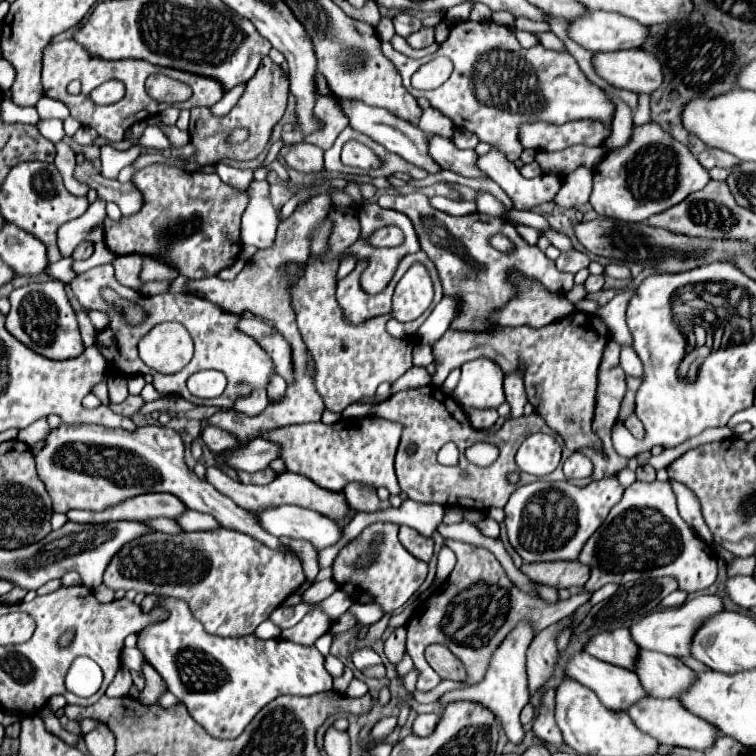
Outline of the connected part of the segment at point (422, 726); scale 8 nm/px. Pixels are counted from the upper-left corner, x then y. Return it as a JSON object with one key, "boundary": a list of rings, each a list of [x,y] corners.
{"boundary":[[[433,713],[417,715],[415,721],[413,721],[413,733],[415,733],[415,735],[421,735],[421,737],[429,735],[429,733],[435,729],[437,719],[439,719],[439,715],[433,715]]]}

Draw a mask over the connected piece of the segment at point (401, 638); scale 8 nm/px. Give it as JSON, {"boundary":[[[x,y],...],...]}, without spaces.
{"boundary":[[[397,627],[387,639],[385,639],[385,657],[397,665],[405,653],[405,627]]]}

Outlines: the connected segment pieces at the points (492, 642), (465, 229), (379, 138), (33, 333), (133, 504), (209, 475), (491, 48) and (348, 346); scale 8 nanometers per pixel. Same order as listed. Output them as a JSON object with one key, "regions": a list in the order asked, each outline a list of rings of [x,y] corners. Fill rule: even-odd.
{"regions":[[[[445,539],[445,545],[453,549],[457,555],[457,565],[451,571],[451,575],[443,581],[441,587],[425,601],[423,609],[413,613],[407,621],[407,653],[411,655],[415,667],[419,669],[419,679],[417,679],[417,691],[431,691],[441,683],[441,677],[435,675],[435,671],[429,667],[425,661],[425,649],[431,643],[441,643],[451,649],[455,657],[463,663],[467,677],[465,685],[475,685],[483,679],[491,655],[497,649],[497,645],[509,635],[509,631],[521,621],[529,619],[533,621],[533,627],[541,631],[543,627],[549,627],[563,617],[571,615],[575,609],[579,609],[583,603],[591,599],[591,591],[581,591],[577,595],[571,595],[565,601],[555,601],[547,603],[543,597],[533,597],[519,587],[511,583],[511,579],[505,575],[503,567],[495,559],[495,555],[483,547],[475,547],[463,541],[453,541]],[[475,593],[483,593],[483,603]]],[[[385,193],[377,199],[377,205],[385,209],[397,209],[411,219],[421,249],[427,253],[427,257],[433,261],[439,273],[443,295],[459,299],[459,311],[451,321],[451,329],[455,331],[493,331],[499,327],[497,323],[487,325],[485,315],[489,315],[489,311],[495,311],[497,307],[503,307],[509,299],[513,299],[513,295],[517,295],[517,291],[513,291],[513,283],[509,283],[509,271],[517,271],[525,275],[525,279],[533,279],[541,283],[547,291],[561,295],[565,295],[575,285],[573,275],[561,273],[555,267],[555,261],[547,259],[537,245],[529,245],[515,231],[515,227],[511,223],[505,223],[503,219],[493,219],[491,215],[481,213],[453,217],[433,209],[423,193],[411,193],[411,195]],[[495,233],[505,233],[515,243],[515,251],[501,253],[493,249],[489,245],[489,237]]],[[[321,73],[315,75],[315,91],[317,91],[317,97],[329,97],[329,99],[333,99],[333,101],[339,105],[341,113],[349,119],[349,125],[351,125],[355,131],[359,131],[359,133],[375,139],[375,141],[377,141],[379,145],[383,145],[387,151],[397,153],[397,155],[403,157],[405,161],[409,161],[409,163],[413,163],[413,165],[419,165],[419,167],[423,167],[423,169],[429,171],[429,173],[441,171],[441,167],[437,167],[437,163],[433,163],[433,159],[429,157],[429,153],[427,153],[427,133],[423,133],[419,127],[415,127],[415,125],[411,125],[409,121],[393,115],[393,113],[387,111],[387,109],[371,107],[371,105],[367,105],[367,103],[363,103],[363,101],[357,101],[357,99],[353,99],[353,101],[351,101],[351,99],[349,99],[349,101],[337,99],[337,97],[333,95],[333,91],[329,91],[329,85],[325,83],[325,77],[323,77]]],[[[47,281],[15,289],[11,295],[11,311],[7,315],[7,331],[21,343],[49,359],[69,359],[83,353],[75,311],[65,295],[65,283]]],[[[167,493],[157,495],[137,495],[119,503],[117,507],[107,507],[105,511],[81,511],[73,509],[67,517],[75,523],[107,523],[107,521],[145,521],[153,517],[175,519],[185,511],[185,505]]],[[[207,467],[205,481],[211,483],[219,493],[231,497],[239,507],[247,507],[247,509],[253,509],[253,511],[261,511],[265,507],[277,507],[277,505],[299,505],[299,507],[317,511],[321,515],[327,515],[331,519],[341,519],[347,513],[347,501],[345,501],[343,493],[325,491],[325,489],[317,487],[313,481],[305,479],[303,475],[289,473],[289,471],[279,473],[277,479],[273,479],[267,485],[243,485],[243,483],[233,481],[231,477],[227,477],[219,467]]],[[[461,21],[453,23],[447,41],[423,59],[409,59],[395,51],[391,43],[381,43],[383,55],[397,67],[403,85],[415,97],[429,99],[431,107],[439,109],[443,115],[451,117],[457,129],[475,133],[481,141],[497,147],[507,159],[517,161],[523,147],[517,139],[517,129],[521,123],[547,121],[553,125],[563,125],[577,119],[597,119],[609,123],[613,119],[611,99],[581,73],[579,65],[569,53],[549,51],[543,45],[523,49],[517,37],[493,21]],[[445,55],[453,63],[451,77],[433,91],[417,91],[411,87],[411,75],[427,61]]],[[[331,207],[329,211],[329,217],[333,219],[335,223],[335,229],[333,229],[333,235],[331,235],[331,251],[333,251],[333,257],[327,261],[317,261],[317,259],[311,259],[311,263],[307,265],[303,277],[297,281],[297,285],[293,287],[291,295],[293,295],[293,307],[297,311],[297,325],[299,325],[299,331],[303,335],[303,341],[313,357],[313,363],[315,363],[315,391],[321,395],[325,407],[329,411],[337,411],[341,413],[347,405],[363,399],[363,397],[373,397],[375,395],[375,389],[379,387],[379,383],[383,381],[389,381],[393,383],[395,379],[399,379],[413,363],[411,363],[411,345],[407,341],[401,341],[401,339],[395,339],[391,337],[387,331],[385,331],[385,323],[389,317],[373,317],[369,321],[365,321],[363,325],[355,327],[351,323],[347,323],[343,319],[343,313],[337,305],[337,299],[335,299],[335,277],[337,277],[337,269],[339,269],[339,255],[349,247],[349,243],[355,243],[357,237],[359,237],[359,219],[355,215],[355,211],[351,209],[337,209],[337,207]]]]}

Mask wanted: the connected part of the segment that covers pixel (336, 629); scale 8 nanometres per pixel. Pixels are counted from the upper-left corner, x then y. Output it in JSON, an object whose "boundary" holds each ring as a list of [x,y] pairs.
{"boundary":[[[346,612],[331,625],[330,632],[332,634],[338,634],[341,632],[349,631],[356,625],[357,622],[354,617],[350,613]]]}

